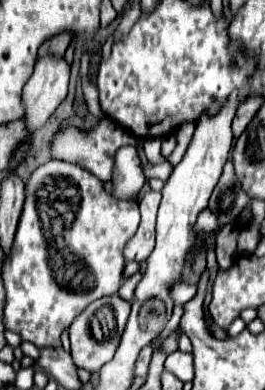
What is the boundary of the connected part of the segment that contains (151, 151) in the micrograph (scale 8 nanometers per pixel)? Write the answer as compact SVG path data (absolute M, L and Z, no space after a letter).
M150 137L150 139L144 141L144 153L146 153L146 159L148 159L150 163L154 163L154 165L166 161L166 157L164 157L162 151L160 151L160 141L162 141L162 139L156 139L156 137Z

